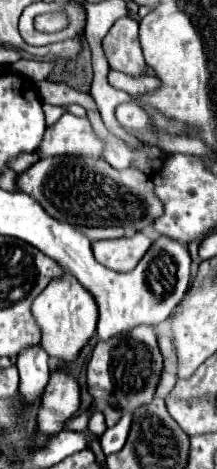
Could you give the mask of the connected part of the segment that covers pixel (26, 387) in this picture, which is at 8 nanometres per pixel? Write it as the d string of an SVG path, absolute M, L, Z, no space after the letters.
M32 344L18 354L16 368L20 372L20 398L34 402L42 394L50 378L48 354L40 350L40 344Z

